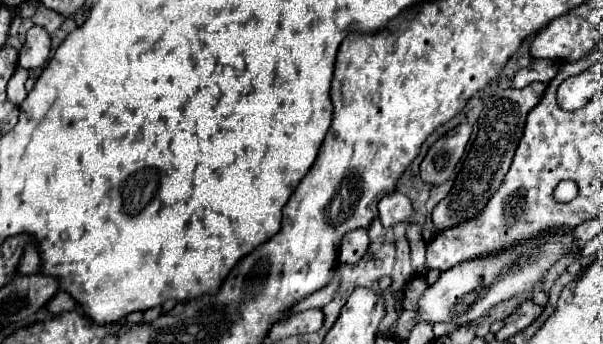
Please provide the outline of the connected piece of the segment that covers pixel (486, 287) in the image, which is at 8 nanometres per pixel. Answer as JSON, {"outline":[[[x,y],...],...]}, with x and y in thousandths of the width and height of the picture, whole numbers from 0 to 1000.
{"outline":[[[914,663],[904,680],[867,698],[847,721],[834,721],[834,727],[804,738],[798,750],[771,756],[731,791],[731,808],[705,843],[705,855],[695,872],[692,936],[695,930],[708,930],[715,942],[748,936],[748,942],[768,948],[798,924],[804,907],[811,907],[834,872],[857,866],[857,860],[874,860],[894,890],[904,890],[907,849],[900,843],[900,814],[907,791],[924,762],[954,738],[960,738],[960,715],[957,715],[957,692],[950,669]]]}

